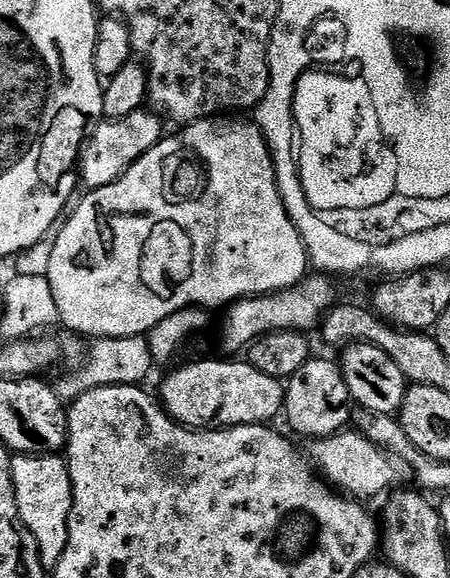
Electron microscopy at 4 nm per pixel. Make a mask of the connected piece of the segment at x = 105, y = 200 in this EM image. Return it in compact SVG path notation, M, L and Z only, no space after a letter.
M217 116L204 118L200 122L187 123L177 134L169 133L160 139L160 143L150 152L142 155L118 180L106 184L102 188L85 193L80 203L75 203L76 211L67 215L66 221L59 227L55 235L56 243L52 246L52 255L48 258L46 277L50 284L50 292L54 292L54 304L60 313L60 322L68 325L76 334L89 334L89 339L101 338L139 338L147 335L166 316L174 316L174 312L189 308L205 308L204 306L220 306L227 308L233 302L244 298L256 298L260 294L273 294L303 282L310 270L308 250L295 222L288 219L284 201L276 179L276 165L268 147L264 133L255 121L239 122L236 116Z

